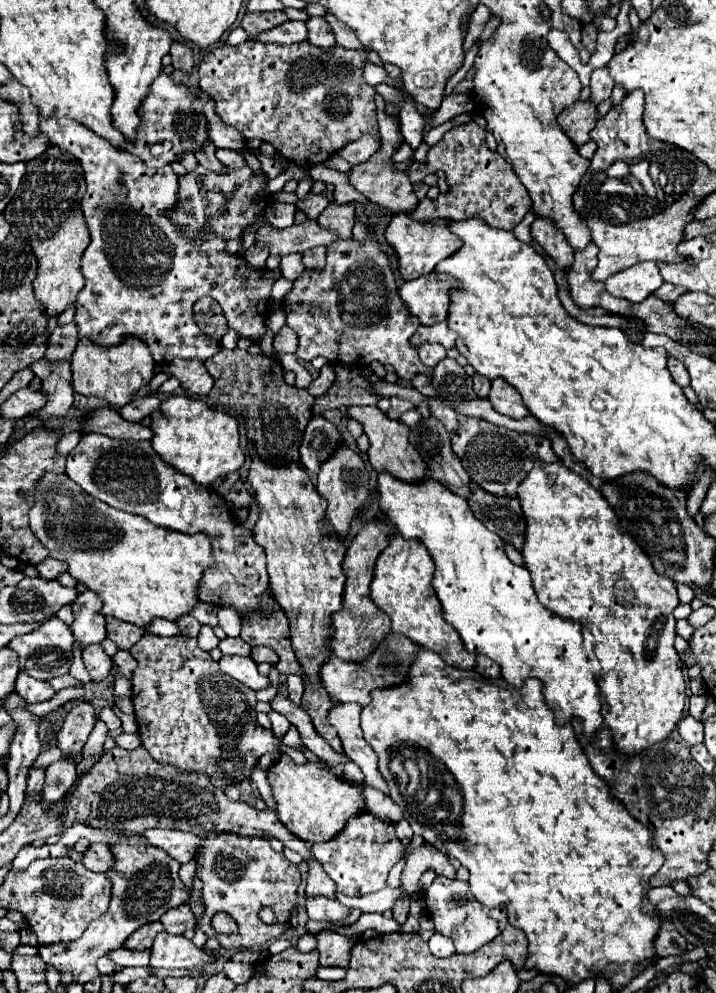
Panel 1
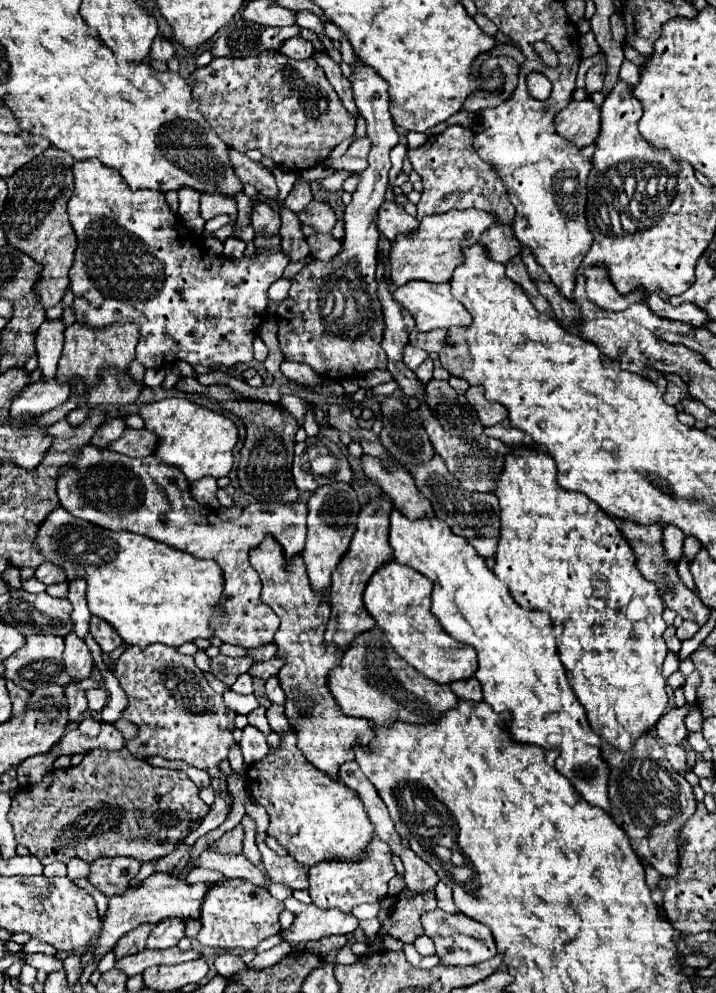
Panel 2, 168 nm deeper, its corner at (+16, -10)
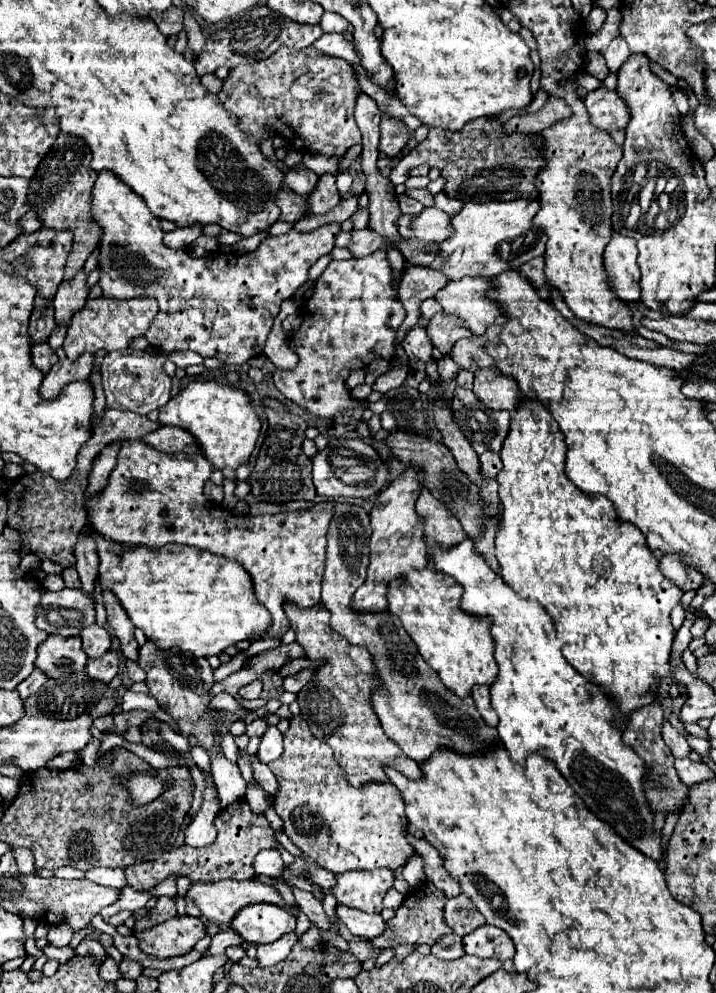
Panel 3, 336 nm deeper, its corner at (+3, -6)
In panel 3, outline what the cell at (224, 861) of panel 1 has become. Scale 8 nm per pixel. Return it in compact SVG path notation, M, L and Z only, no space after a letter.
M247 904L231 920L231 928L253 944L271 944L287 932L293 932L297 918L275 904Z

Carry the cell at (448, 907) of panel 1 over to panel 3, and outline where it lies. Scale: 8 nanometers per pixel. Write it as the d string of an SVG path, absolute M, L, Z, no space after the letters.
M483 924L475 928L471 934L463 936L463 948L467 954L479 958L495 958L501 962L513 958L515 954L515 946L509 940L509 936L505 936L501 928L493 928L489 924Z

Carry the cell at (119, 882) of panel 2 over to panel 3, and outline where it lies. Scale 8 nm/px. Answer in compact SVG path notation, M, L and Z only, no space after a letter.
M235 802L223 808L215 820L217 840L205 848L189 848L183 844L181 848L173 848L165 852L165 856L151 860L149 864L133 864L133 868L125 868L127 886L139 892L151 890L155 884L165 880L169 874L189 876L191 882L217 882L225 878L233 880L249 880L255 876L253 858L263 848L275 848L273 830L263 814L255 814L247 802Z

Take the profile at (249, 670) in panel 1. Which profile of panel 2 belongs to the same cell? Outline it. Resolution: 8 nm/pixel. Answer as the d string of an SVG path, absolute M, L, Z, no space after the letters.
M226 690L226 692L224 692L224 704L226 704L232 712L236 712L236 714L250 714L252 710L258 708L258 700L254 698L254 694L250 694L250 696L240 696L240 694L232 692L232 690Z

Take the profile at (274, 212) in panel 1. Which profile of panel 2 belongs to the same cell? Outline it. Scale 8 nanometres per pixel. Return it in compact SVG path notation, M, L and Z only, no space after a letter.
M258 202L252 210L250 222L256 232L268 232L268 234L278 234L280 230L280 214L270 208L268 202Z

